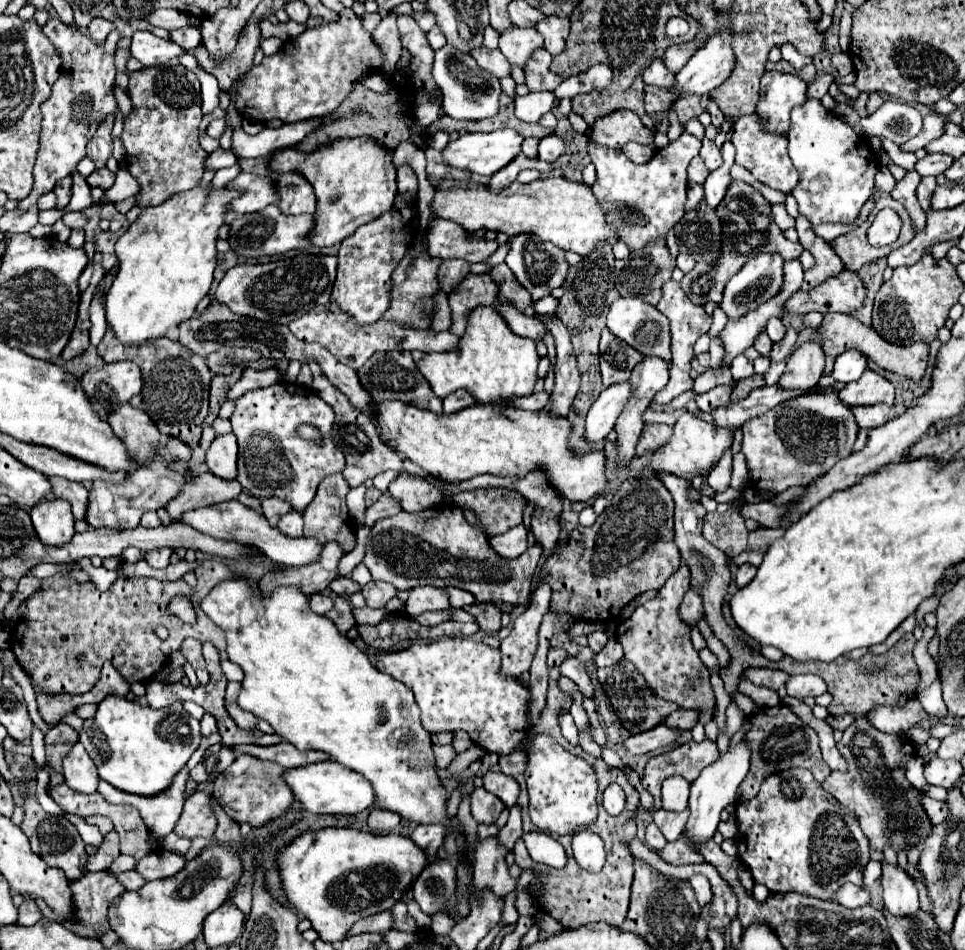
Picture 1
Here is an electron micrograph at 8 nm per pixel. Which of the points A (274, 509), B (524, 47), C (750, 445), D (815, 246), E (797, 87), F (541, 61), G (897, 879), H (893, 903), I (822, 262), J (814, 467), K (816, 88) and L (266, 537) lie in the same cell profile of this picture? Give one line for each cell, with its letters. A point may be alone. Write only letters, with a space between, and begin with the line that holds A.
A
B
C J
D I
E
F
G H
K
L

